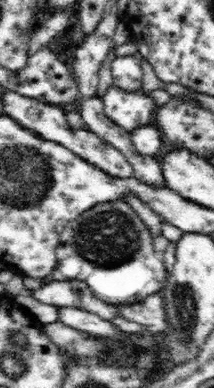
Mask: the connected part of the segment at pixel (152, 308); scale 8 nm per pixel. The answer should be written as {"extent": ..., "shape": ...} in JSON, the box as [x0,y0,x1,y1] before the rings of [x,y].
{"extent":[117,292,167,333],"shape":[[[161,292],[147,295],[141,302],[117,305],[117,315],[126,321],[143,325],[152,333],[165,333],[167,328],[165,308],[161,304]]]}

